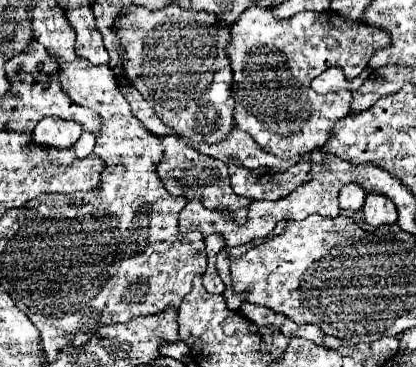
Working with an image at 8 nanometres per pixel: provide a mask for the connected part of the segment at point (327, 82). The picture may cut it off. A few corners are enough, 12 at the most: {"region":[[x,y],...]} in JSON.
{"region":[[324,71],[312,81],[316,93],[348,89],[350,83],[344,73]]}

